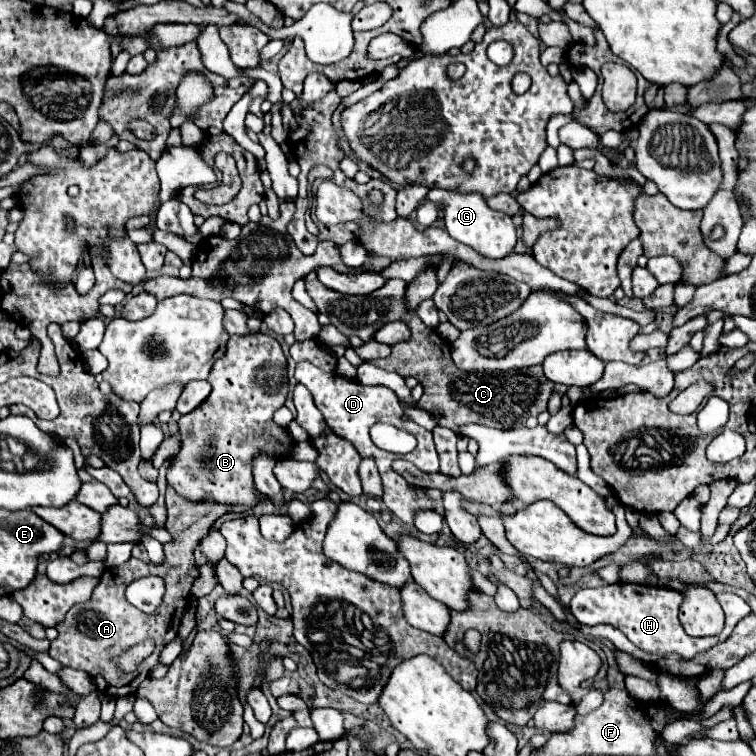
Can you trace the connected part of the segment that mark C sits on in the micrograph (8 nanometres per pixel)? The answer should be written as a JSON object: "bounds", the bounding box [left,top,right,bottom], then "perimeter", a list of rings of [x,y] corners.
{"bounds":[367,312,555,432],"perimeter":[[[415,312],[409,314],[407,324],[413,330],[411,340],[393,344],[387,358],[367,362],[385,370],[393,370],[405,378],[417,378],[425,390],[421,408],[429,410],[437,418],[437,424],[447,426],[453,432],[459,432],[459,428],[465,424],[483,424],[509,430],[523,424],[529,416],[539,416],[543,410],[547,410],[547,400],[555,392],[555,384],[545,378],[539,364],[525,370],[507,370],[505,374],[457,370],[449,354],[449,342],[437,330],[427,328]]]}

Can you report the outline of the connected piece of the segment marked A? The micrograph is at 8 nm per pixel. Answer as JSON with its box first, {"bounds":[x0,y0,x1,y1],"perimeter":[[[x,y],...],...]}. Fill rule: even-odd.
{"bounds":[49,488,247,698],"perimeter":[[[171,488],[167,490],[165,502],[167,502],[165,530],[173,536],[171,542],[163,544],[165,562],[153,564],[153,562],[129,558],[121,566],[107,568],[105,576],[101,576],[101,582],[93,590],[93,598],[85,604],[75,604],[65,614],[65,620],[55,626],[59,636],[51,642],[51,648],[49,648],[49,656],[59,660],[63,666],[69,666],[69,668],[75,668],[75,670],[85,670],[95,680],[97,690],[99,690],[99,686],[115,686],[113,682],[117,682],[117,698],[135,694],[137,686],[145,680],[145,676],[149,676],[151,668],[159,662],[159,654],[165,648],[165,644],[171,642],[177,636],[181,618],[183,618],[183,614],[189,606],[191,582],[197,576],[193,550],[197,548],[201,534],[205,534],[205,530],[209,530],[209,526],[219,516],[223,516],[225,512],[247,510],[247,508],[217,506],[213,502],[199,502],[199,504],[185,502],[185,498],[177,498]],[[151,574],[161,576],[165,580],[165,596],[163,596],[161,606],[153,614],[145,614],[145,612],[141,612],[139,608],[135,608],[133,604],[127,602],[125,588],[131,582],[135,582],[143,576],[151,576]],[[145,640],[155,640],[155,652],[149,658],[145,658],[145,662],[141,662],[133,672],[123,672],[113,662],[113,658],[121,656],[131,646],[145,642]]]}

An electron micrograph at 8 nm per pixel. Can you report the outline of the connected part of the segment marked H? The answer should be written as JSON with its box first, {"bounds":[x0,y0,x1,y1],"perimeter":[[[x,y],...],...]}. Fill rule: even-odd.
{"bounds":[571,582,749,660],"perimeter":[[[617,582],[611,586],[603,586],[603,588],[593,588],[593,590],[579,590],[573,600],[571,600],[571,612],[577,618],[579,624],[611,624],[615,628],[619,628],[637,648],[641,648],[647,654],[657,654],[657,656],[669,656],[669,654],[677,654],[681,656],[681,660],[693,660],[697,654],[707,652],[709,648],[713,648],[715,644],[723,642],[735,628],[735,624],[749,614],[749,606],[747,602],[743,602],[743,598],[739,598],[737,594],[731,592],[717,593],[717,598],[721,600],[721,604],[725,606],[725,628],[721,634],[711,636],[711,638],[693,638],[689,636],[679,618],[679,604],[681,604],[681,594],[677,590],[665,588],[665,586],[645,586],[645,584],[625,584],[625,582]]]}

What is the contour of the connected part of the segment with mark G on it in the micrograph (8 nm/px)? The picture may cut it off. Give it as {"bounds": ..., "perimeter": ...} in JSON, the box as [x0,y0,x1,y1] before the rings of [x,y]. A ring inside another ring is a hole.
{"bounds":[427,188,517,258],"perimeter":[[[431,188],[427,192],[427,200],[443,204],[443,220],[447,232],[477,250],[479,254],[487,258],[503,258],[505,254],[511,254],[517,244],[517,232],[513,226],[511,216],[497,212],[487,206],[487,200],[479,192],[459,192],[459,190],[447,190],[447,188]]]}

